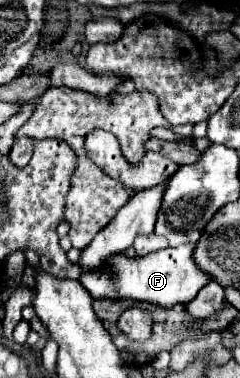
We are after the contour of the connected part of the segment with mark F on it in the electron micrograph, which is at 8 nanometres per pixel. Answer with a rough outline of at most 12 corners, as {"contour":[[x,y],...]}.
{"contour":[[195,244],[83,272],[93,298],[191,302],[213,280]]}

